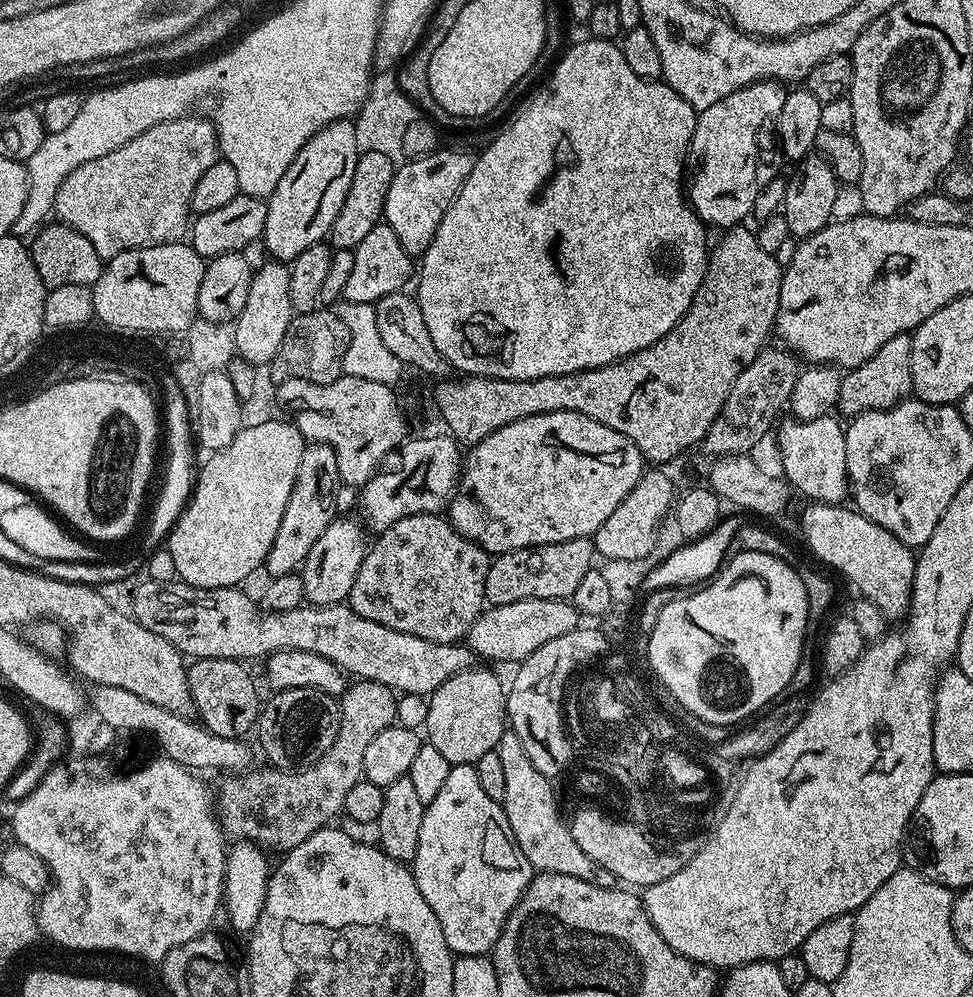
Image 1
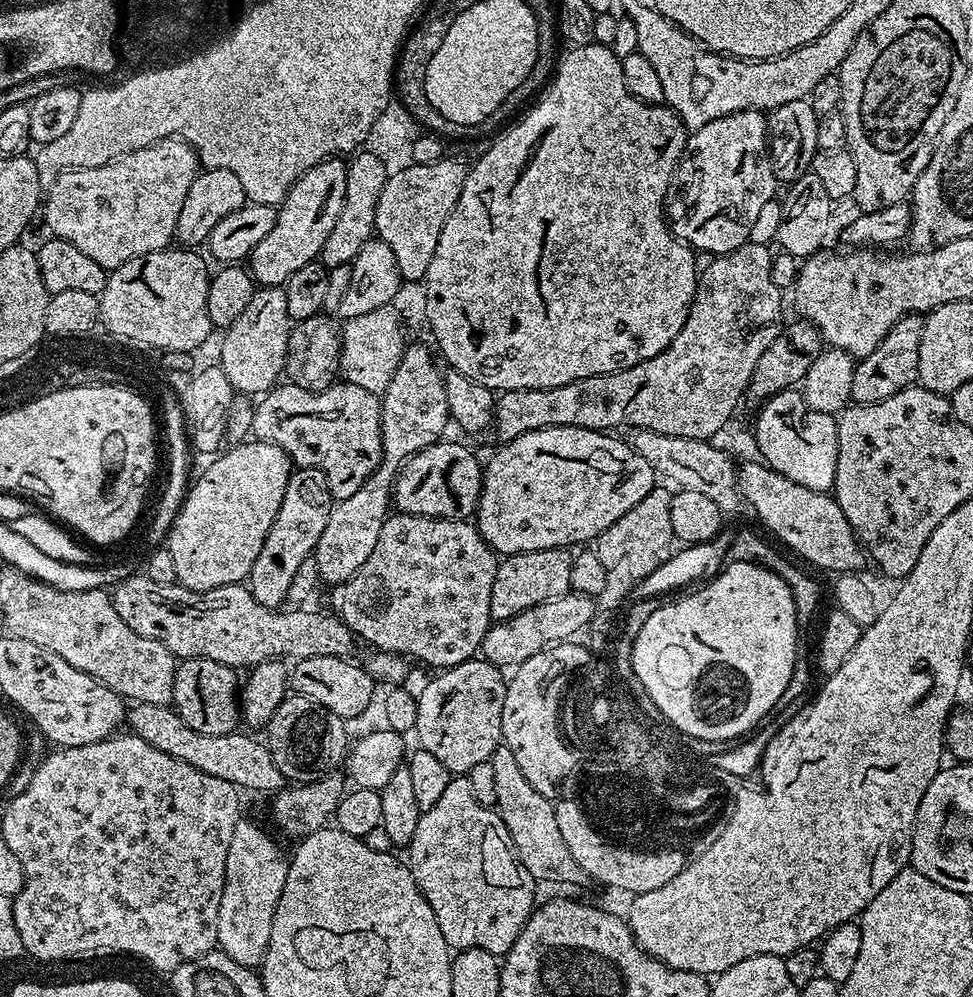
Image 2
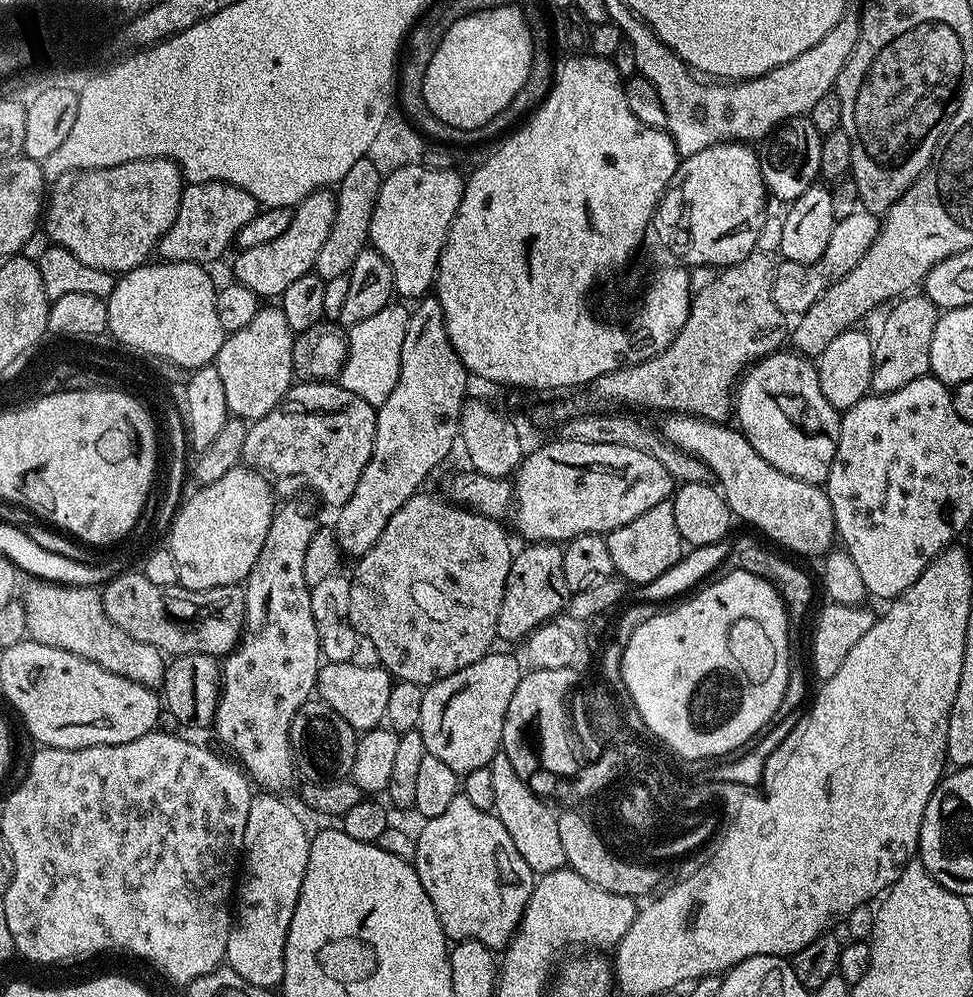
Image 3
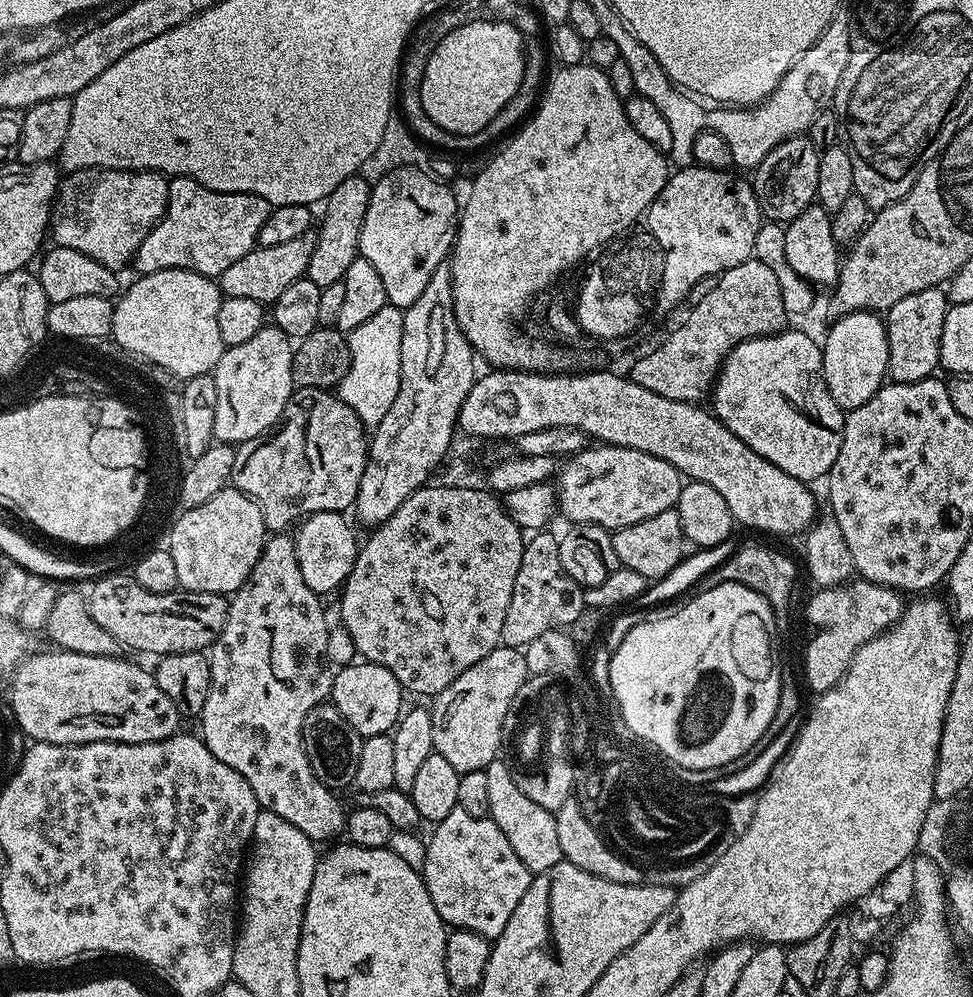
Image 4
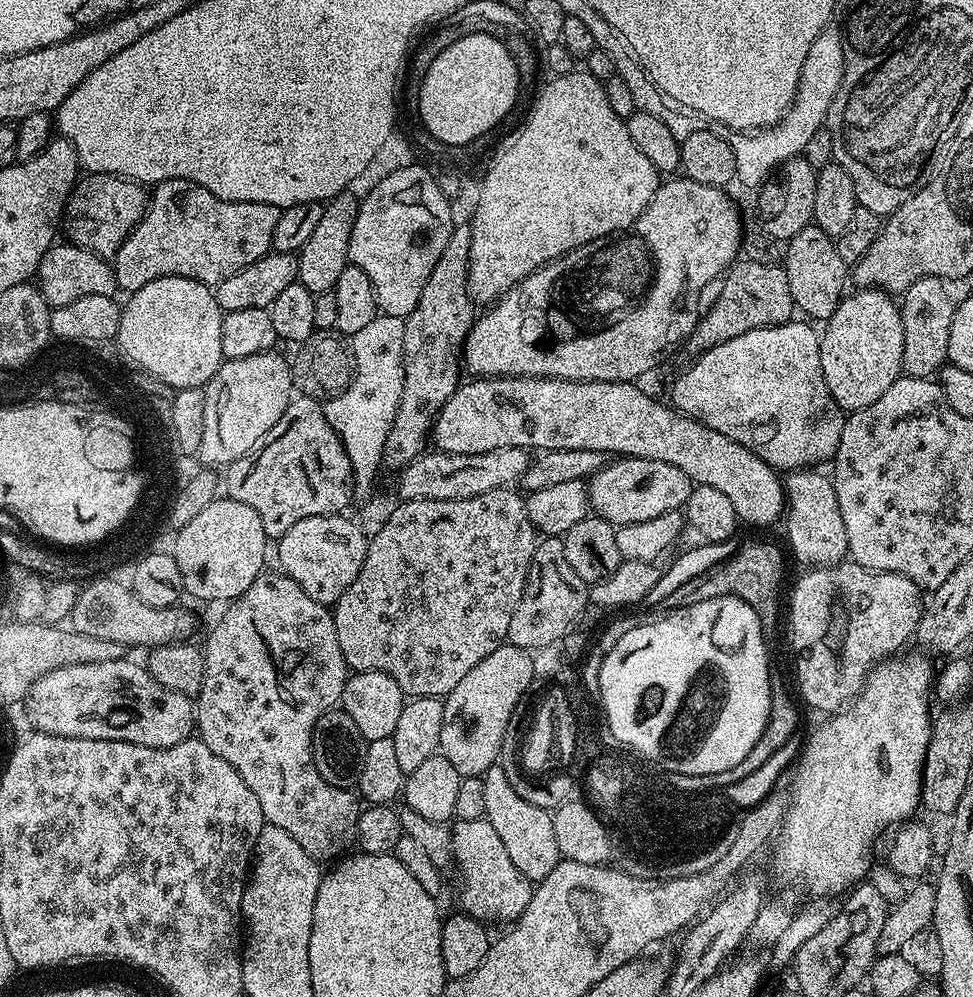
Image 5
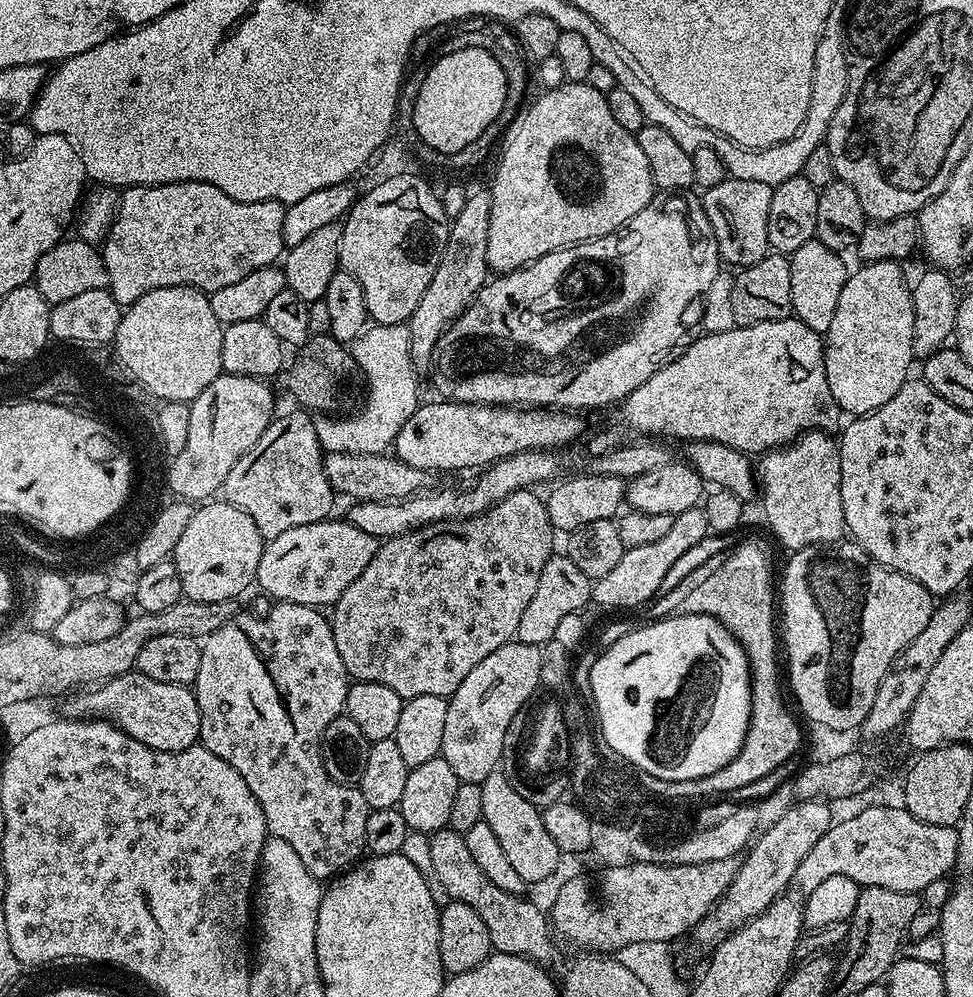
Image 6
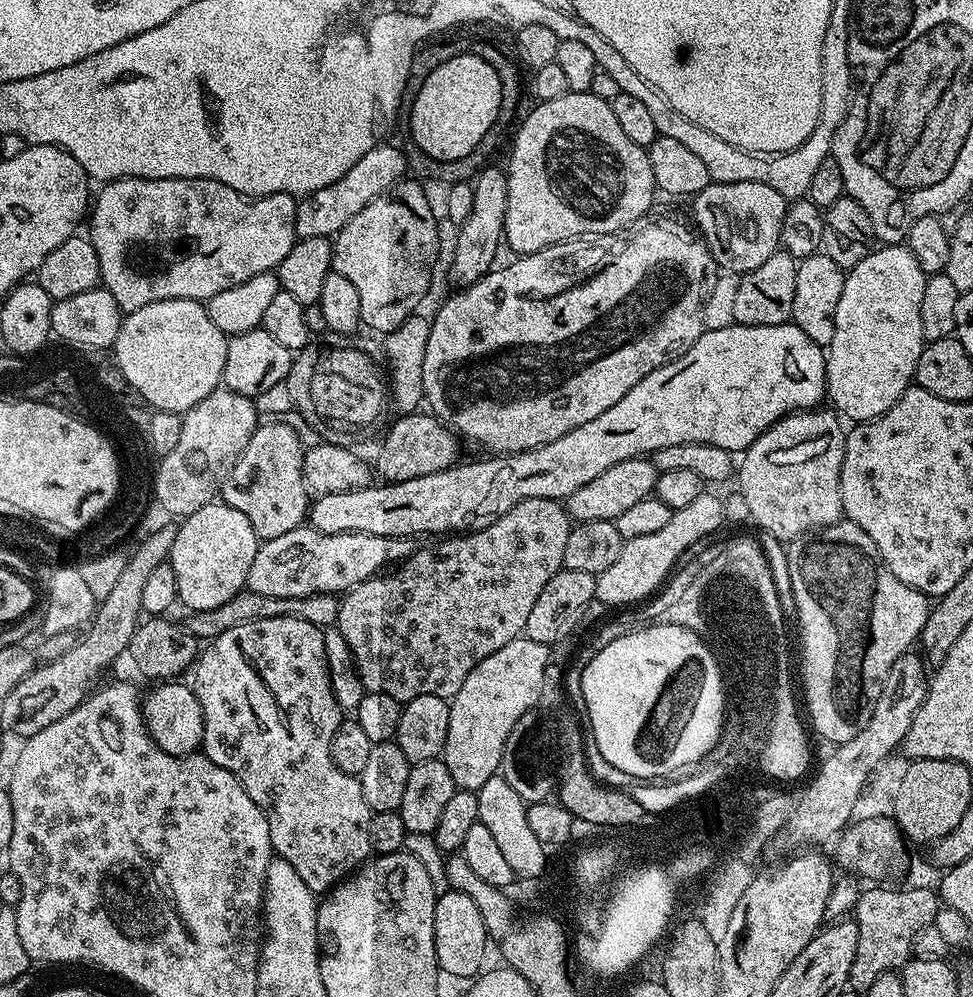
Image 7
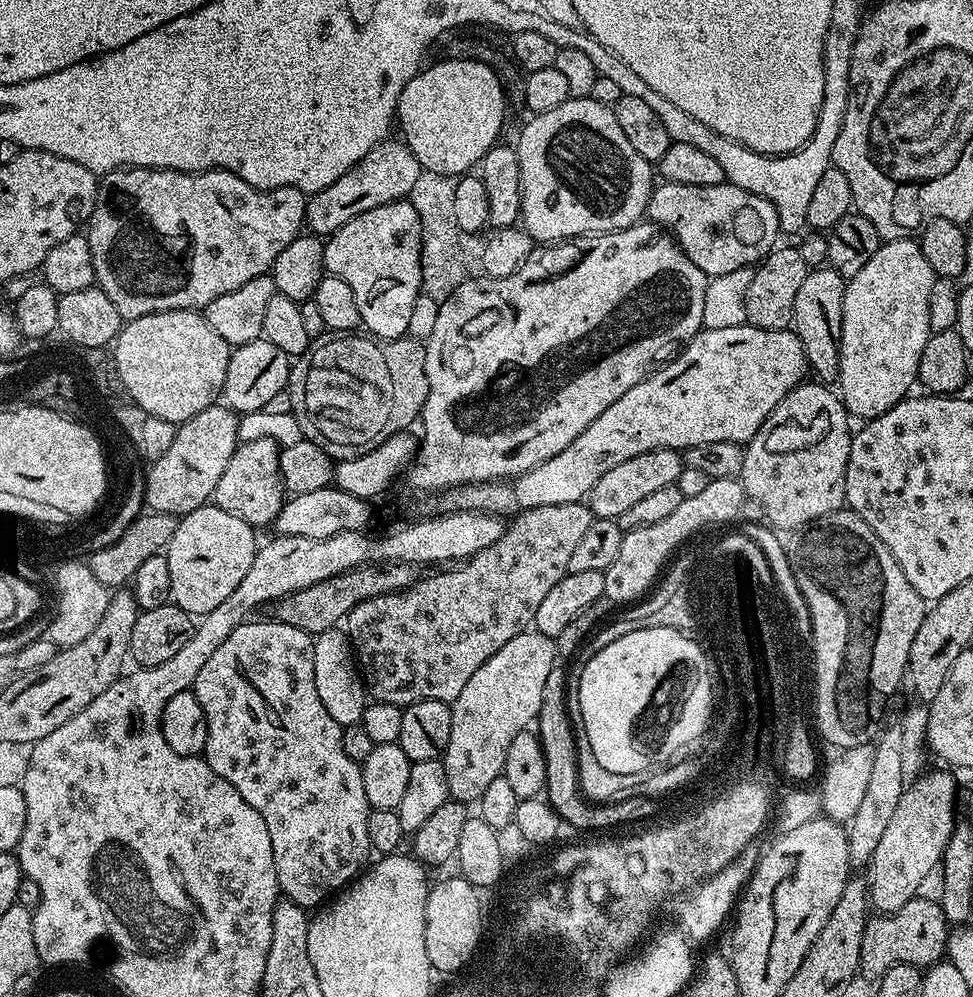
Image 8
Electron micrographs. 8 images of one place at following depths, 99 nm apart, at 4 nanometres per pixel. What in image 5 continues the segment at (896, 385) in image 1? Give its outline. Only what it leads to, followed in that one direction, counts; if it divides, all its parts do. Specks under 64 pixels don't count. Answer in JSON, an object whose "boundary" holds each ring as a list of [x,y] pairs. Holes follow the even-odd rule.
{"boundary":[[[923,276],[902,293],[900,317],[902,318],[903,371],[910,376],[932,378],[944,367],[950,346],[950,322],[956,304],[948,293],[949,285],[936,276]]]}

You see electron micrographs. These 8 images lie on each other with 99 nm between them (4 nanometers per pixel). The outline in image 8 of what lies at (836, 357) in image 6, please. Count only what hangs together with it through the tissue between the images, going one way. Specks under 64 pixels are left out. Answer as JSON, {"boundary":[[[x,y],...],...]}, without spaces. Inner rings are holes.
{"boundary":[[[905,238],[902,240],[889,240],[881,243],[879,250],[854,274],[844,285],[844,301],[842,302],[842,334],[840,335],[840,375],[838,377],[838,395],[844,402],[844,408],[849,417],[856,418],[861,416],[861,421],[867,422],[876,416],[886,414],[886,410],[894,407],[898,401],[913,391],[914,385],[918,380],[918,362],[922,358],[922,350],[926,347],[928,337],[932,335],[930,326],[930,286],[934,279],[934,273],[930,262],[926,262],[926,254],[922,254],[919,243],[915,239]]]}

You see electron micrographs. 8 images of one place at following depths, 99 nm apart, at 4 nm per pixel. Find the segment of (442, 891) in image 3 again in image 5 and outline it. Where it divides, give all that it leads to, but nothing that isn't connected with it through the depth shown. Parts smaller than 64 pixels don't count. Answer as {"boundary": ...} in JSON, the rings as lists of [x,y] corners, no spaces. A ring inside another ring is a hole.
{"boundary":[[[485,819],[456,820],[451,825],[450,835],[450,856],[460,875],[459,907],[481,922],[515,922],[522,910],[526,910],[534,884],[527,880],[522,870],[518,870],[518,866],[514,866],[514,862],[510,862],[510,854],[506,854],[506,846],[502,846],[502,838],[498,838],[494,826],[490,826],[490,822]]]}

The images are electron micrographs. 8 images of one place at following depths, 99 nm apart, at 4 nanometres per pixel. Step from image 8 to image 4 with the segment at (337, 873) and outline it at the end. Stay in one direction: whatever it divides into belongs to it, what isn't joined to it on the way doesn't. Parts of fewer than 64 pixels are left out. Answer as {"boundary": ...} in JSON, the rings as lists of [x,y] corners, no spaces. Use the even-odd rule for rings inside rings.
{"boundary":[[[288,534],[269,535],[264,541],[264,549],[260,552],[254,570],[248,575],[248,581],[236,592],[231,593],[226,622],[222,626],[220,637],[212,643],[212,647],[207,653],[212,685],[210,694],[206,694],[206,706],[202,706],[198,717],[198,723],[200,723],[198,732],[205,746],[210,750],[210,754],[214,754],[214,758],[218,758],[218,762],[226,762],[226,766],[230,766],[230,770],[242,774],[242,778],[246,778],[246,782],[250,782],[250,790],[254,790],[254,798],[260,803],[261,809],[278,814],[278,818],[286,818],[286,822],[290,822],[290,826],[298,826],[298,830],[302,830],[302,834],[306,834],[314,842],[332,839],[335,841],[337,839],[335,836],[339,832],[341,835],[346,828],[346,808],[340,805],[340,800],[336,797],[339,795],[333,789],[318,782],[318,778],[306,758],[306,750],[302,742],[302,722],[306,718],[306,714],[310,714],[310,710],[314,710],[314,706],[325,703],[332,695],[334,672],[333,669],[328,669],[328,660],[324,657],[328,652],[328,620],[324,617],[324,608],[320,605],[320,600],[321,597],[318,593],[310,590],[310,586],[306,586],[306,582],[302,578],[302,570],[298,570],[295,539]]]}

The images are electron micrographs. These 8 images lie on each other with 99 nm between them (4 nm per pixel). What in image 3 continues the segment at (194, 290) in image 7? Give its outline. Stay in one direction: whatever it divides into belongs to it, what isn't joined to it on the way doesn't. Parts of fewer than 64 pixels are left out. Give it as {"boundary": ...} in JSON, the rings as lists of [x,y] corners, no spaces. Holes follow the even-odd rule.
{"boundary":[[[221,180],[198,182],[197,184],[185,183],[182,202],[178,206],[178,218],[174,218],[174,226],[166,230],[166,234],[158,245],[158,256],[164,262],[190,262],[191,264],[211,265],[211,260],[216,260],[229,247],[233,247],[236,235],[256,216],[258,205],[256,200],[246,190]]]}

